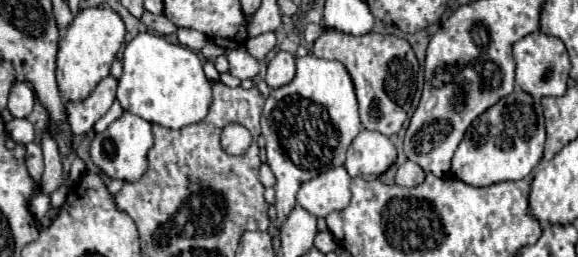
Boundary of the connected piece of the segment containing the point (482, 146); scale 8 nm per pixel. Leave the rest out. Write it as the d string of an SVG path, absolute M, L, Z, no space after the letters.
M515 88L515 92L487 108L467 128L465 138L453 156L451 174L469 186L491 186L505 180L531 178L533 168L543 156L543 144L545 126L535 112L533 98L521 88Z

